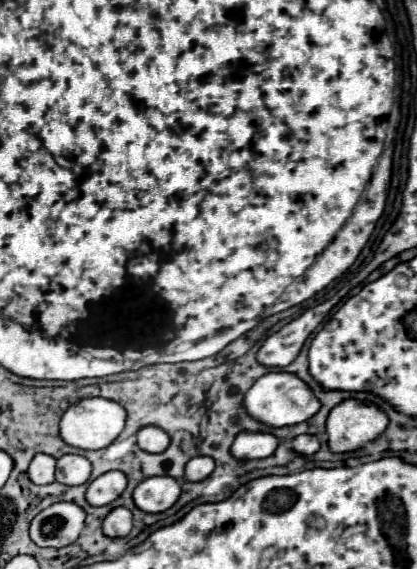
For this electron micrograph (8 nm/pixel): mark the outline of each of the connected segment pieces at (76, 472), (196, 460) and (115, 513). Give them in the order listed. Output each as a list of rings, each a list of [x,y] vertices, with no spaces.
[[[63,455],[57,459],[55,479],[63,485],[81,485],[91,477],[91,463],[83,455]]]
[[[199,455],[199,457],[193,457],[187,465],[185,465],[185,479],[187,481],[201,481],[205,477],[209,477],[215,469],[215,461],[213,457],[205,457],[205,455]]]
[[[115,507],[103,521],[103,533],[107,537],[127,537],[133,527],[133,515],[127,507]]]

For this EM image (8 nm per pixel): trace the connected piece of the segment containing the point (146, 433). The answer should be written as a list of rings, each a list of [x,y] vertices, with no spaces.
[[[147,425],[137,431],[137,445],[147,453],[161,453],[169,447],[169,435],[159,427]]]

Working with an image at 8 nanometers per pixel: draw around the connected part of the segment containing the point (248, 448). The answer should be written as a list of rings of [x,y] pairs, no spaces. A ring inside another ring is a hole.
[[[241,431],[233,445],[231,453],[237,459],[263,459],[269,457],[279,445],[279,439],[273,433],[253,433],[253,431]]]

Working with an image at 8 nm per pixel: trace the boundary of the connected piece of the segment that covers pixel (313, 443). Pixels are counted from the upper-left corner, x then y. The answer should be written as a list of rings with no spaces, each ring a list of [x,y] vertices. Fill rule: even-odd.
[[[299,435],[293,439],[293,449],[303,455],[313,455],[319,449],[319,439],[315,435]]]

